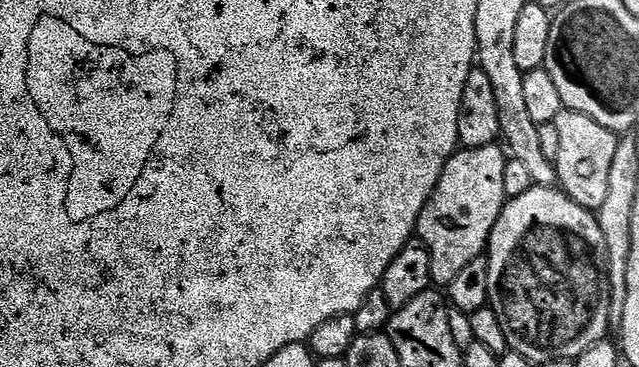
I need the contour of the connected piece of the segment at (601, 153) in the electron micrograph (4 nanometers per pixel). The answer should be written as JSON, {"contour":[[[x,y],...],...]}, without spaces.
{"contour":[[[563,110],[553,123],[560,137],[560,151],[553,160],[558,172],[557,187],[572,198],[572,202],[597,213],[608,194],[608,178],[620,139],[619,133],[600,126],[600,122],[588,118],[588,114],[569,110]]]}

